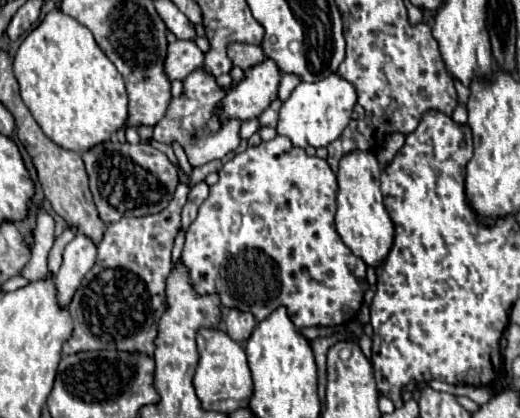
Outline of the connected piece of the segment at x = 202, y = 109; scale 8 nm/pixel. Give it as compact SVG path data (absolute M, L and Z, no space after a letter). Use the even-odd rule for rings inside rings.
M198 67L196 71L192 71L184 81L184 91L180 97L172 97L166 115L158 121L158 125L154 127L154 139L158 143L180 143L182 149L186 151L186 157L190 161L190 165L204 165L212 159L222 159L226 153L230 153L232 149L238 149L240 145L240 119L222 119L220 121L220 129L216 133L212 133L208 129L208 121L214 115L214 109L218 109L222 105L222 99L226 97L228 89L222 89L216 83L214 75L206 75L206 71L202 71L202 67Z

